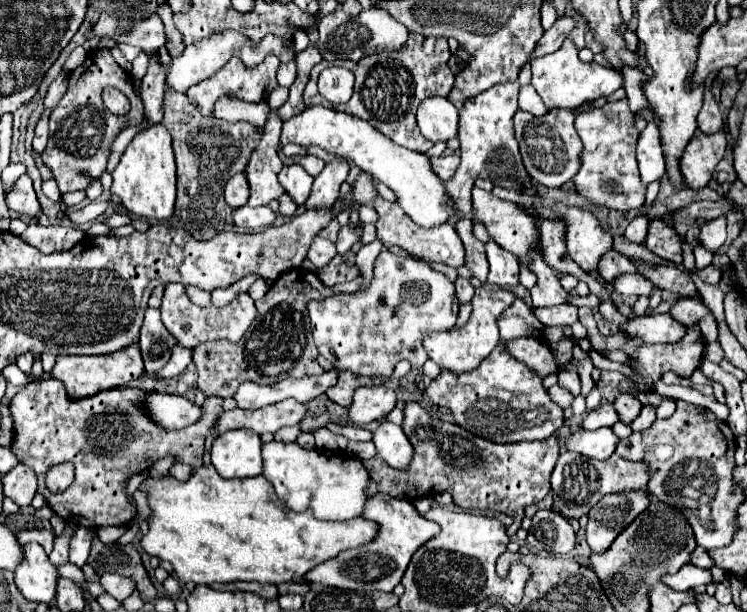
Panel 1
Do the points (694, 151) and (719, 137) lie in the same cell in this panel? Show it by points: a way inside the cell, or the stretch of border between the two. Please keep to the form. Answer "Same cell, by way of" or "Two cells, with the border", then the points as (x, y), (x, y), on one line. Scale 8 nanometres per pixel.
Same cell, by way of (706, 147)

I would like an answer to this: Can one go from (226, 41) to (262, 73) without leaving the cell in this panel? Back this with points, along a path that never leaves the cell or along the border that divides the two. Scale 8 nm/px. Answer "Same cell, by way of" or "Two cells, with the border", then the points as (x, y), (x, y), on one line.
Two cells, with the border (186, 93), (191, 86), (210, 78), (234, 57), (239, 57), (250, 67), (261, 63), (271, 54), (277, 55), (281, 62)

